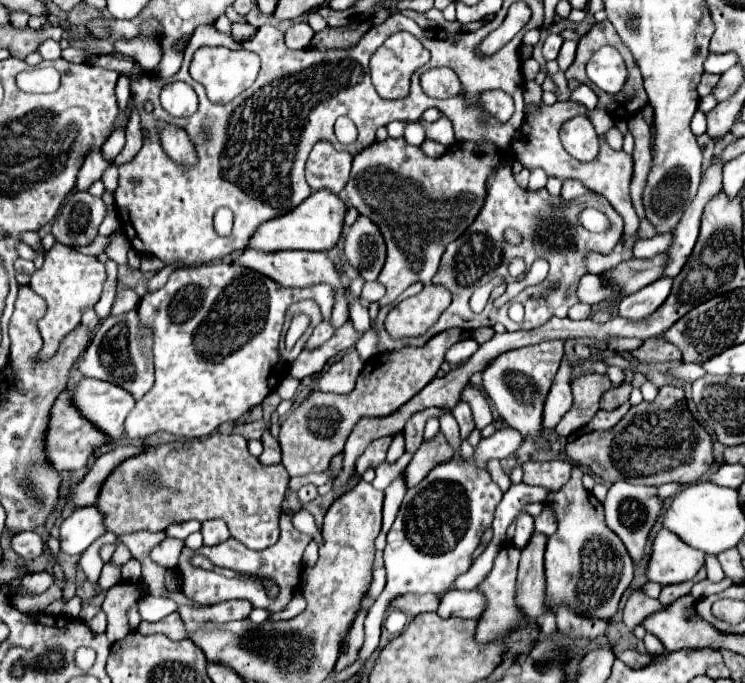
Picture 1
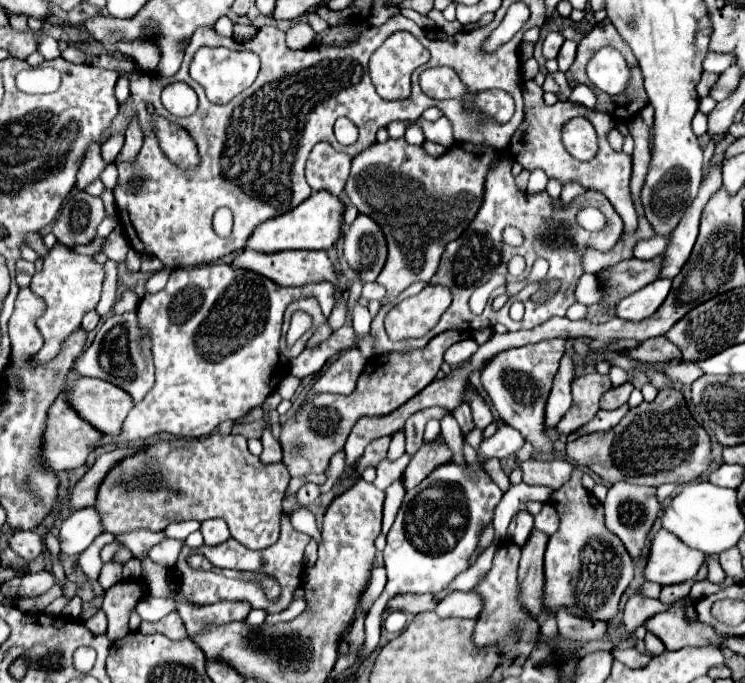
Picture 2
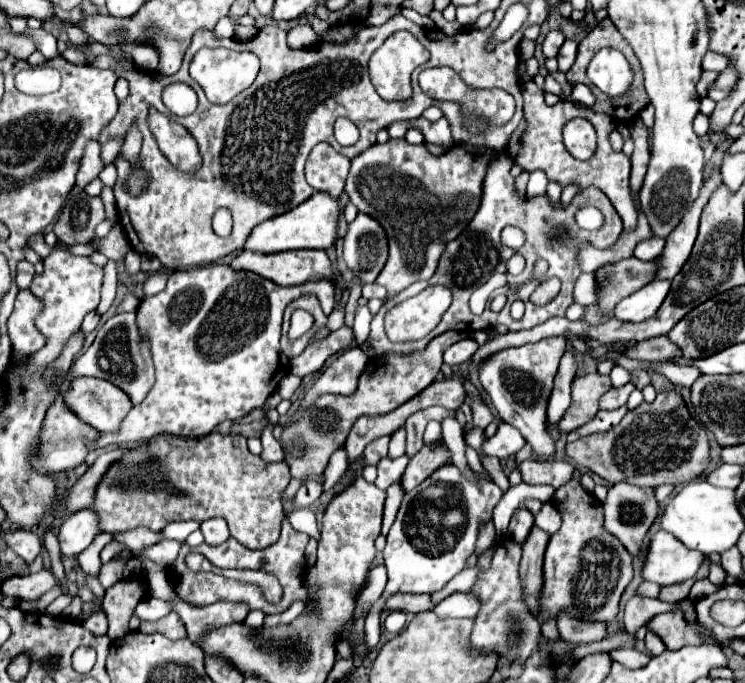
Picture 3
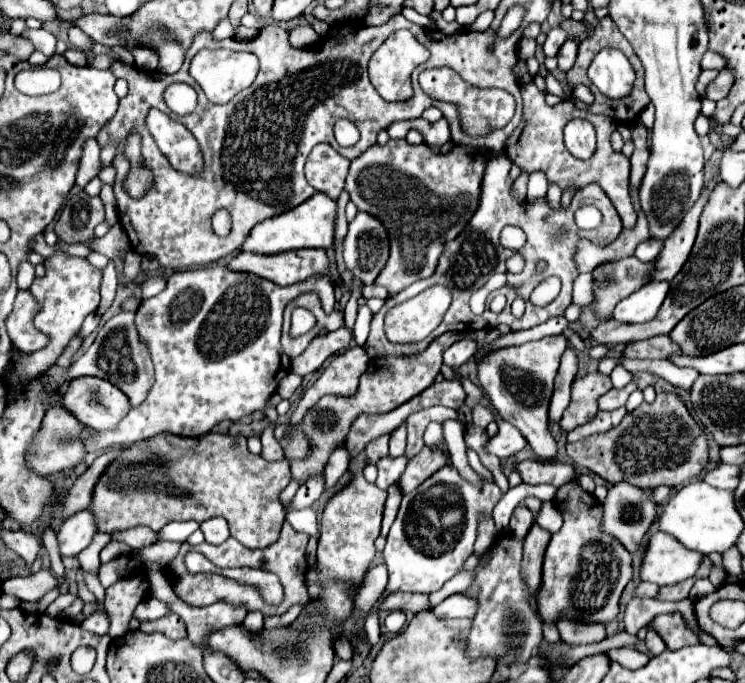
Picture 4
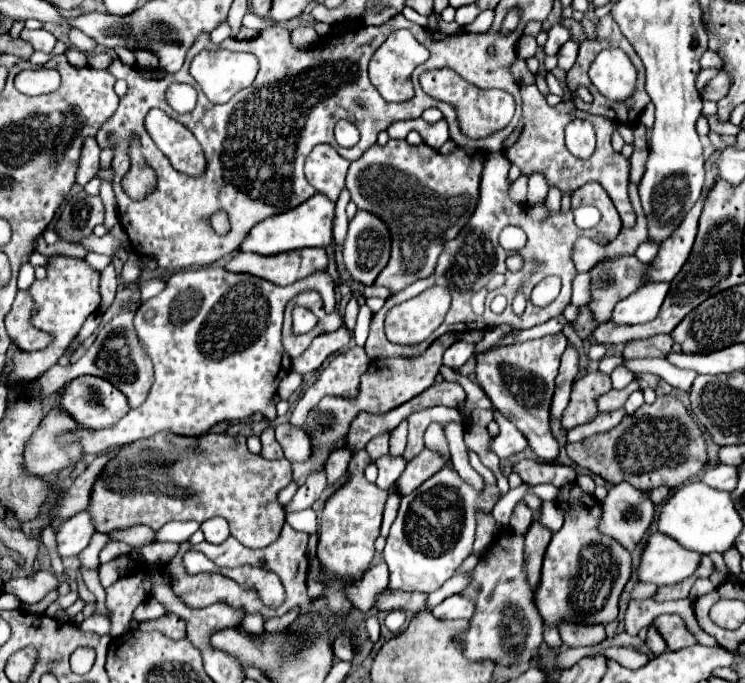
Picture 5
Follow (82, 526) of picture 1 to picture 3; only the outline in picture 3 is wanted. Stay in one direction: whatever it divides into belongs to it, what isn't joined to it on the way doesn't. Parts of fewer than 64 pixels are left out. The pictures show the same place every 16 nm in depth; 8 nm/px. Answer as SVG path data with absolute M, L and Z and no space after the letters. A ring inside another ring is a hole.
M84 508L74 512L72 516L68 516L62 526L60 526L60 552L64 556L78 556L84 548L88 548L94 540L94 536L98 536L100 530L100 522L98 522L98 514L92 508Z

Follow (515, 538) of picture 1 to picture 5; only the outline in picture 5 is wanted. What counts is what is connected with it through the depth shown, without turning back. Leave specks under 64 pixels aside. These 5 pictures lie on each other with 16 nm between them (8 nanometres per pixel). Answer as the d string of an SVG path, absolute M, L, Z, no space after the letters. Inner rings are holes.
M518 504L514 508L514 514L510 518L510 530L516 534L516 536L524 536L528 532L528 528L532 526L532 520L534 520L534 514L530 508L526 508L526 504Z

